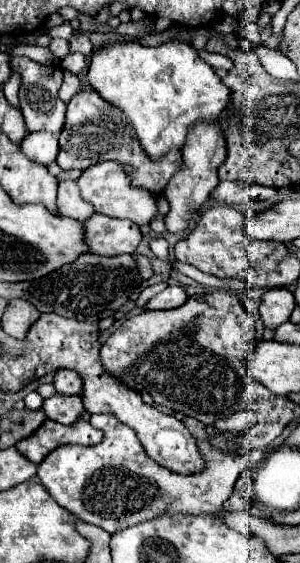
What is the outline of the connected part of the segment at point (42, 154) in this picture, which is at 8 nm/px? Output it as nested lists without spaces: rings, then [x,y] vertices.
[[[29,132],[23,140],[21,140],[21,150],[33,158],[35,162],[41,162],[43,166],[49,166],[55,158],[57,158],[57,152],[59,152],[59,146],[57,146],[57,136],[53,136],[51,132]]]

